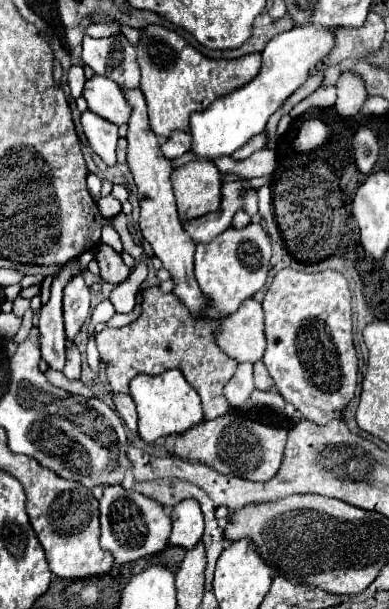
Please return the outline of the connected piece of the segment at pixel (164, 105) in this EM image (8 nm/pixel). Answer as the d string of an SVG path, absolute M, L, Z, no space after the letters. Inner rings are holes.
M149 25L141 31L137 59L141 65L141 91L149 107L149 125L161 137L169 137L173 131L189 131L191 113L207 109L219 95L223 97L223 93L231 93L231 89L239 89L239 85L255 79L255 73L261 69L261 53L231 61L207 59L179 33L163 25Z

